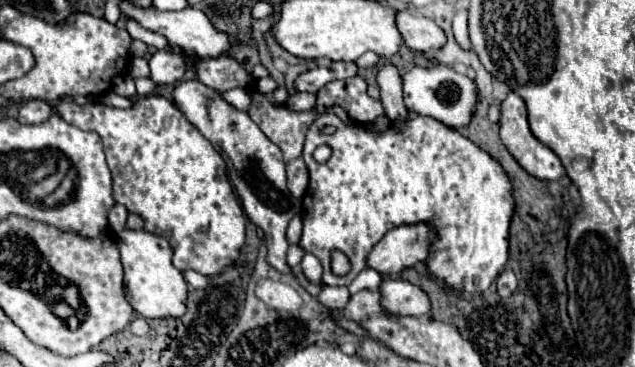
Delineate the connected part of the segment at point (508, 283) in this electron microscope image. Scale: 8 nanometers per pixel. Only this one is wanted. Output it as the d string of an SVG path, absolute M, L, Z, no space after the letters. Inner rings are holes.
M505 269L497 279L497 291L501 297L509 297L517 289L517 279L511 269Z

